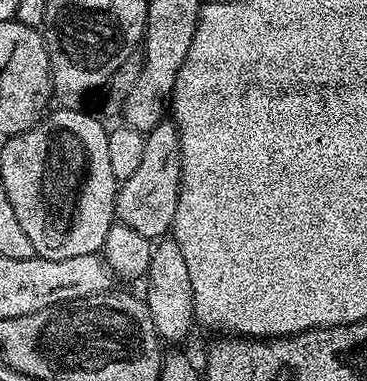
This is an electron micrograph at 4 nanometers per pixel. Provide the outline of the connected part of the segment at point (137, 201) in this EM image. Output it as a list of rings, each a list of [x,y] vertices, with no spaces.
[[[161,122],[154,126],[152,132],[144,137],[145,152],[142,153],[142,162],[130,178],[126,178],[119,185],[116,194],[116,220],[130,226],[130,230],[138,230],[147,240],[167,237],[172,231],[174,210],[178,210],[178,194],[180,193],[180,135],[175,124]]]

